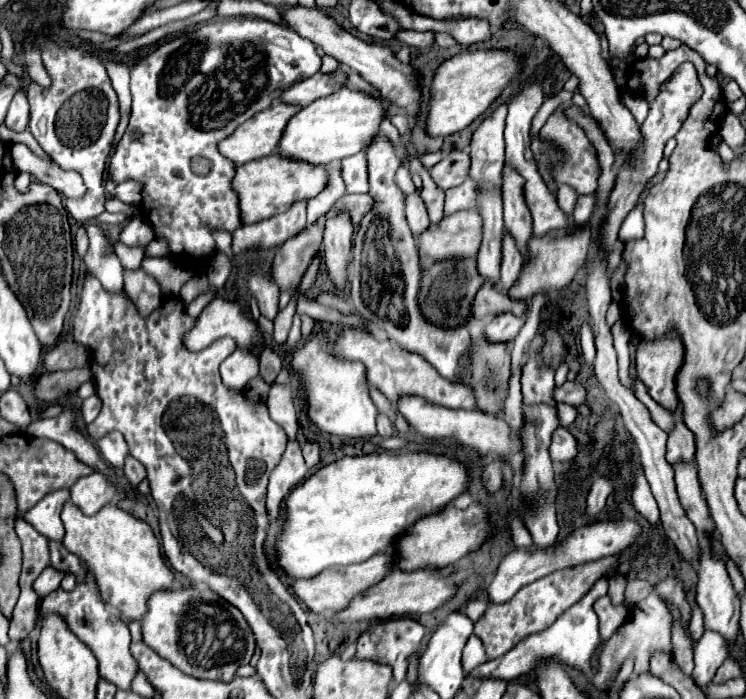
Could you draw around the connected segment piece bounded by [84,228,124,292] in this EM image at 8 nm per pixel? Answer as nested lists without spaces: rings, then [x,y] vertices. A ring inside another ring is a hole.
[[[101,228],[86,229],[89,247],[84,256],[86,268],[108,288],[108,292],[124,290],[122,264],[114,252],[108,252],[108,244]]]

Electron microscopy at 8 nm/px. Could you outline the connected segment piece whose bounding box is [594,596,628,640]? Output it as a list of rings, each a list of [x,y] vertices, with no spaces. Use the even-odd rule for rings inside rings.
[[[608,596],[598,598],[596,604],[594,604],[594,610],[600,618],[600,636],[602,636],[602,640],[608,640],[608,636],[612,636],[612,630],[616,630],[628,616],[628,608],[624,604],[614,606]]]

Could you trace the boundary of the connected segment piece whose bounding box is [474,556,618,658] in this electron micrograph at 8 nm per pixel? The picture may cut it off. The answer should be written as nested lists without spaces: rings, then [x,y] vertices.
[[[608,556],[608,558],[596,560],[592,564],[582,564],[576,568],[568,568],[564,572],[554,572],[532,584],[526,584],[524,588],[520,588],[516,592],[516,596],[512,600],[508,600],[504,604],[492,602],[488,598],[486,588],[480,590],[478,598],[484,600],[488,604],[488,608],[474,624],[474,634],[482,640],[488,658],[498,658],[504,652],[508,652],[516,642],[520,642],[524,636],[546,630],[552,622],[556,622],[558,616],[562,616],[574,602],[578,602],[596,584],[598,578],[606,576],[616,562],[618,562],[618,556]]]

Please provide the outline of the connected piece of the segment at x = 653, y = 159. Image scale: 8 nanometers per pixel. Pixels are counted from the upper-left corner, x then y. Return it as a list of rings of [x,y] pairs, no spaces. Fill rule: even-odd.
[[[688,62],[682,64],[682,66],[678,66],[676,72],[660,86],[660,94],[652,102],[650,112],[648,112],[646,120],[642,122],[642,126],[640,126],[640,134],[642,134],[642,140],[638,142],[640,148],[634,148],[632,154],[626,160],[616,162],[618,178],[616,178],[616,186],[614,186],[610,202],[608,202],[608,224],[604,224],[604,238],[606,238],[604,240],[604,248],[606,250],[610,250],[612,242],[618,240],[620,224],[624,222],[624,218],[628,216],[628,212],[636,206],[636,200],[642,194],[646,182],[656,174],[658,162],[662,160],[662,150],[664,150],[666,140],[672,138],[672,136],[676,136],[676,132],[680,130],[682,122],[688,116],[690,106],[696,100],[700,100],[700,96],[702,96],[702,84],[698,80],[696,68],[692,64],[688,64]],[[632,160],[636,160],[636,162],[632,162]]]

